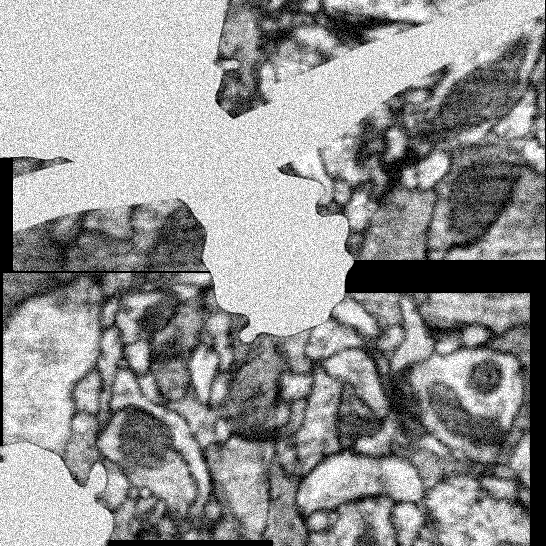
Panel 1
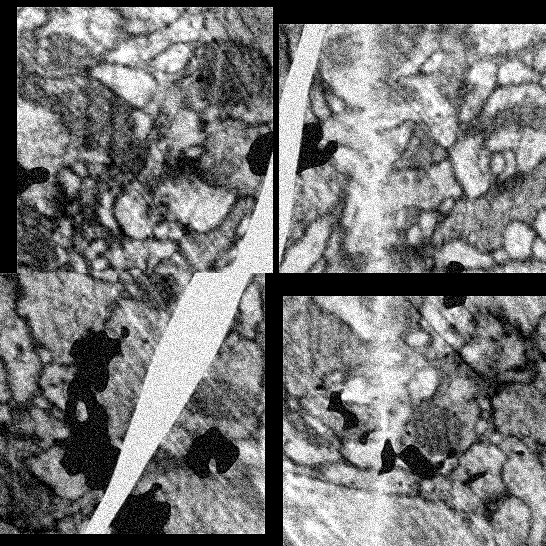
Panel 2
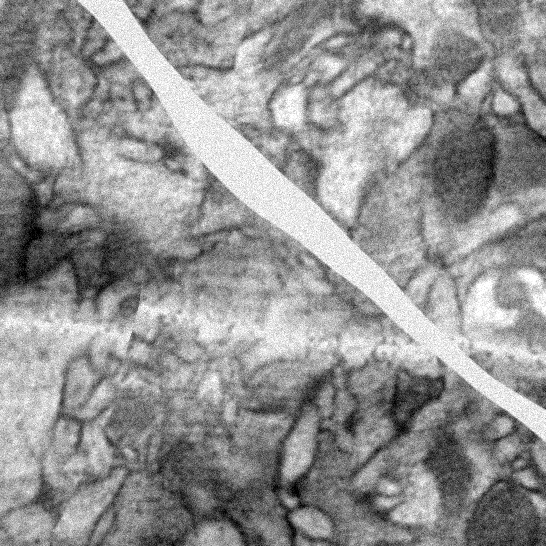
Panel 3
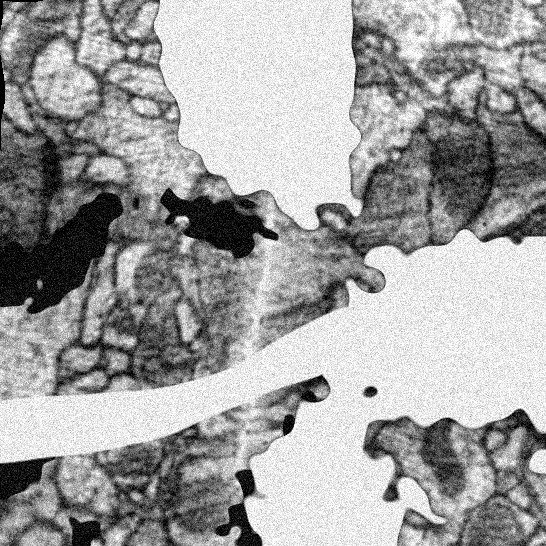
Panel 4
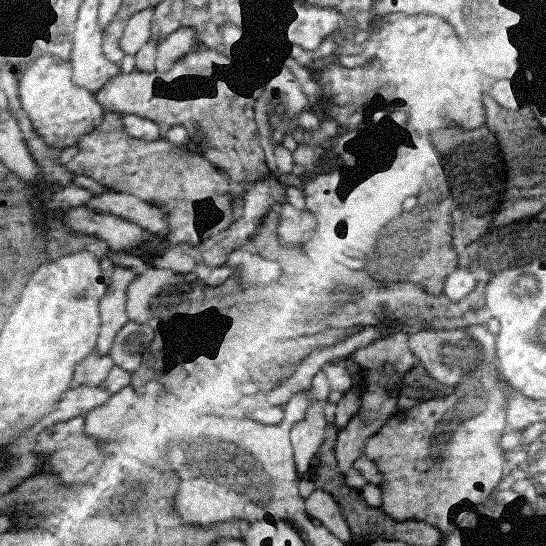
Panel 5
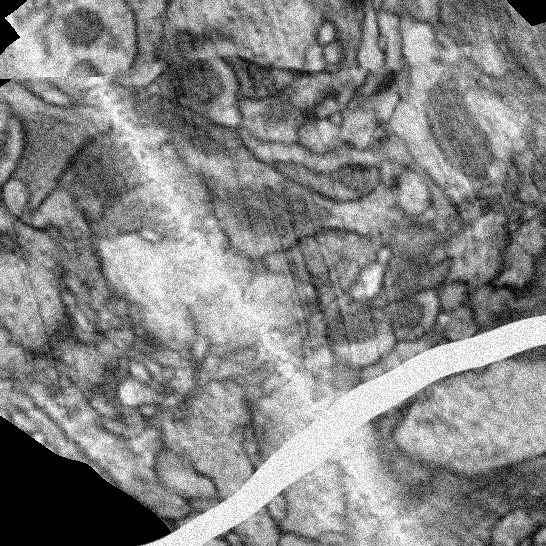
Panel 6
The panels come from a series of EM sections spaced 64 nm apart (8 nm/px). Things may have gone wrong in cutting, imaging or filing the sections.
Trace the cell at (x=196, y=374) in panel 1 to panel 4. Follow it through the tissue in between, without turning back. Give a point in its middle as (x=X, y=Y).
(x=191, y=326)

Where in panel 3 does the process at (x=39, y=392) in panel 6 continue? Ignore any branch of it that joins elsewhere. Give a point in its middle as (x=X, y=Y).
(x=181, y=42)

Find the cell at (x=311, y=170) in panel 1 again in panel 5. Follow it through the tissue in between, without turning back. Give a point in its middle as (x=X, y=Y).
(x=284, y=160)

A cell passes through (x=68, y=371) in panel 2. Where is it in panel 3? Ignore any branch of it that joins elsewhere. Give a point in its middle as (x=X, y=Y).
(x=120, y=98)

